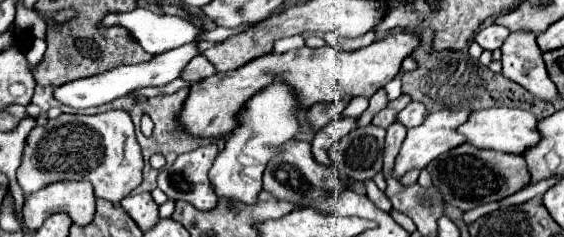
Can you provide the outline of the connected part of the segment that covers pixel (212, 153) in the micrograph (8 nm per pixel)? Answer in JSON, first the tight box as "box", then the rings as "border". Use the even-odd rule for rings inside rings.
{"box":[157,146,217,212],"border":[[[205,146],[187,154],[181,154],[173,166],[163,168],[157,178],[157,186],[169,200],[185,200],[197,210],[207,212],[217,206],[217,196],[209,184],[207,172],[217,156],[217,146]]]}

